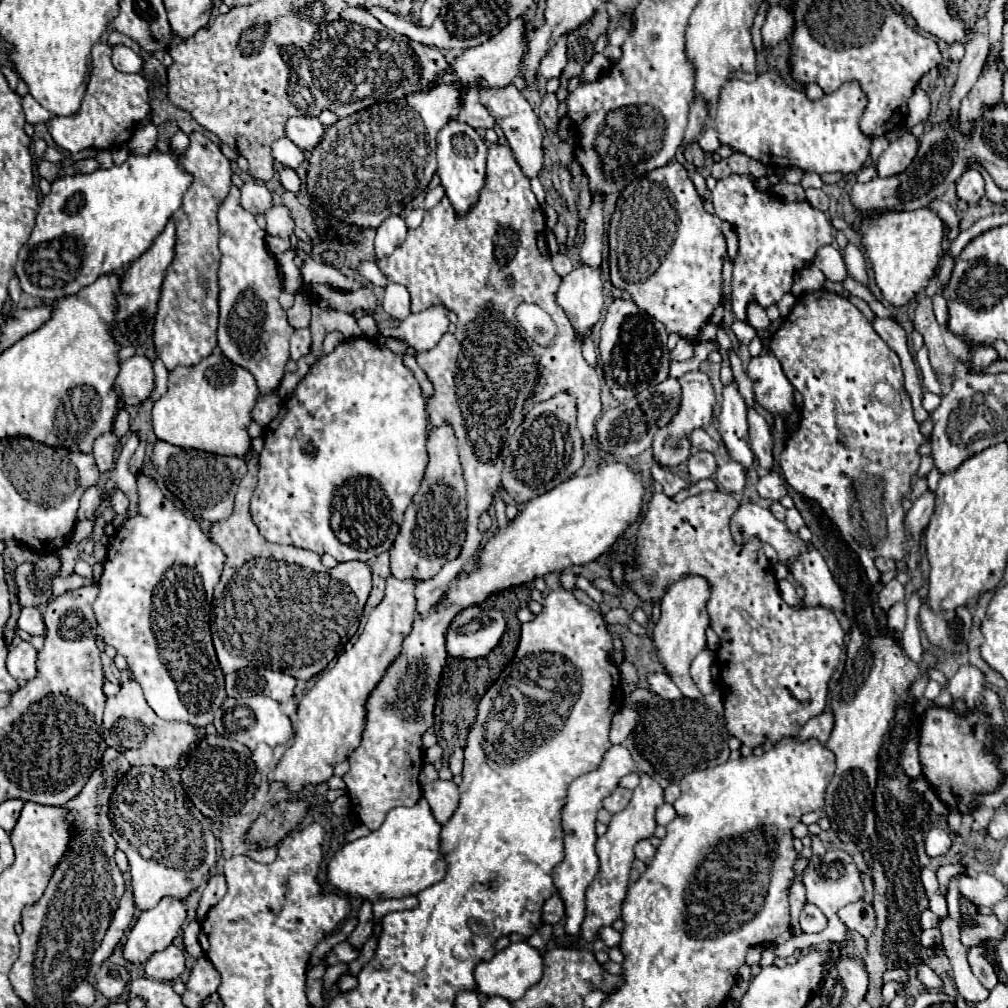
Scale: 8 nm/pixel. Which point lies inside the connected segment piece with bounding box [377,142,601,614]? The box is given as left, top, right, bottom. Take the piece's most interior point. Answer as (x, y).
(487, 376)

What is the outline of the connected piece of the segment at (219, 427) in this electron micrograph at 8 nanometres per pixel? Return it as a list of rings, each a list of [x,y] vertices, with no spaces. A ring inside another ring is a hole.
[[[211,354],[197,366],[179,366],[169,372],[167,394],[153,406],[153,430],[159,440],[173,446],[243,458],[251,448],[247,428],[259,388],[249,370],[233,364],[223,354]]]

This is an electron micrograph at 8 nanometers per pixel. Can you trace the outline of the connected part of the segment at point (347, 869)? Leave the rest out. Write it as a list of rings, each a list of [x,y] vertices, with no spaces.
[[[421,798],[411,808],[393,808],[381,828],[369,836],[347,842],[329,862],[327,878],[335,890],[371,902],[377,898],[403,898],[417,894],[443,880],[447,872],[439,840],[441,824],[435,820],[429,802]]]

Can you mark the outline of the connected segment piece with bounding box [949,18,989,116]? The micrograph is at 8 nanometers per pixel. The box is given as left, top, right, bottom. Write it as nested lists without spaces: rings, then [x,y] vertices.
[[[979,18],[973,24],[973,32],[975,36],[971,38],[971,44],[965,46],[965,56],[959,62],[959,74],[955,80],[955,86],[951,90],[951,98],[949,98],[949,110],[951,116],[955,116],[959,112],[959,104],[961,100],[967,96],[967,92],[975,86],[985,58],[989,54],[989,38],[987,38],[987,20]]]

